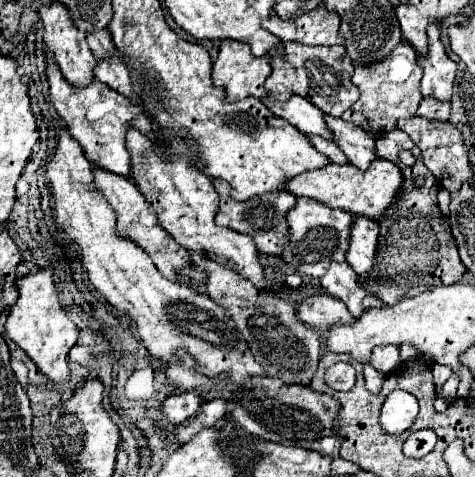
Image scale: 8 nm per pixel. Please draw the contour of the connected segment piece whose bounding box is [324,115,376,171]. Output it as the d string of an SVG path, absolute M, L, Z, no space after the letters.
M324 117L328 131L332 133L332 141L342 149L342 153L348 157L348 161L366 171L370 167L370 163L376 159L376 141L374 137L370 137L364 129L360 129L358 125L346 123L342 119Z

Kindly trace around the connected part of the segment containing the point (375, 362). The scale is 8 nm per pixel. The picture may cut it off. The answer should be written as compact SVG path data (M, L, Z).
M386 345L386 347L376 347L372 351L372 367L388 375L392 369L400 365L400 351L396 345Z

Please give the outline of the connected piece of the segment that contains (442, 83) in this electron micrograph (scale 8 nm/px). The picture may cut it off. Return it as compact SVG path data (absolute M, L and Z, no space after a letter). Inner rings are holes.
M436 23L428 25L428 53L418 55L418 63L424 69L422 77L422 95L436 97L440 101L450 101L452 83L456 75L456 63L446 55L440 41L440 29Z

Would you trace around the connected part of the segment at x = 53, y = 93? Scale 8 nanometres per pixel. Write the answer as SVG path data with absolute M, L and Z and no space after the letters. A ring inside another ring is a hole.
M52 61L48 63L46 75L48 75L48 83L50 83L50 101L52 101L54 109L66 121L64 125L68 127L70 135L80 143L84 155L94 163L94 167L106 169L106 171L122 175L122 177L132 177L130 153L126 149L128 129L138 129L154 141L152 123L144 115L144 111L138 105L134 105L128 97L116 93L114 89L110 89L106 83L100 83L98 79L92 81L92 85L84 87L84 89L68 85L66 79L62 77L60 69Z

